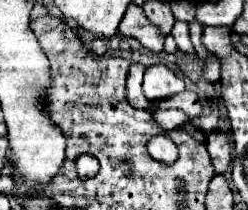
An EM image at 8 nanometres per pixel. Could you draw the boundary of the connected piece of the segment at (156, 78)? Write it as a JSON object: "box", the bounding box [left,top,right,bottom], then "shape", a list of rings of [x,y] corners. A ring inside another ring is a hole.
{"box":[142,64,184,102],"shape":[[[154,64],[154,66],[146,68],[142,88],[144,88],[144,96],[150,102],[154,102],[154,100],[162,100],[162,98],[168,98],[168,96],[182,92],[184,80],[182,80],[182,76],[172,72],[168,66]]]}

